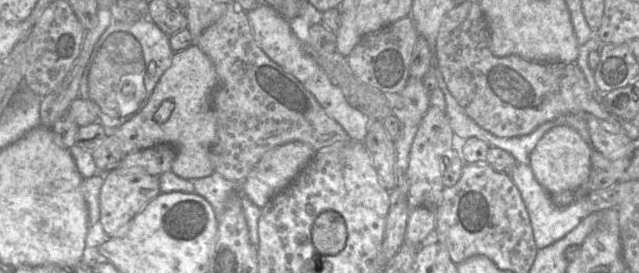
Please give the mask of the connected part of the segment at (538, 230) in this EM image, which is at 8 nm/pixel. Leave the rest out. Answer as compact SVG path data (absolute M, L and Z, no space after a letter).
M517 163L511 172L511 179L519 190L529 214L537 248L546 247L562 238L589 215L588 201L590 199L576 199L567 207L555 206L550 199L550 193L537 182L531 167L527 164Z

